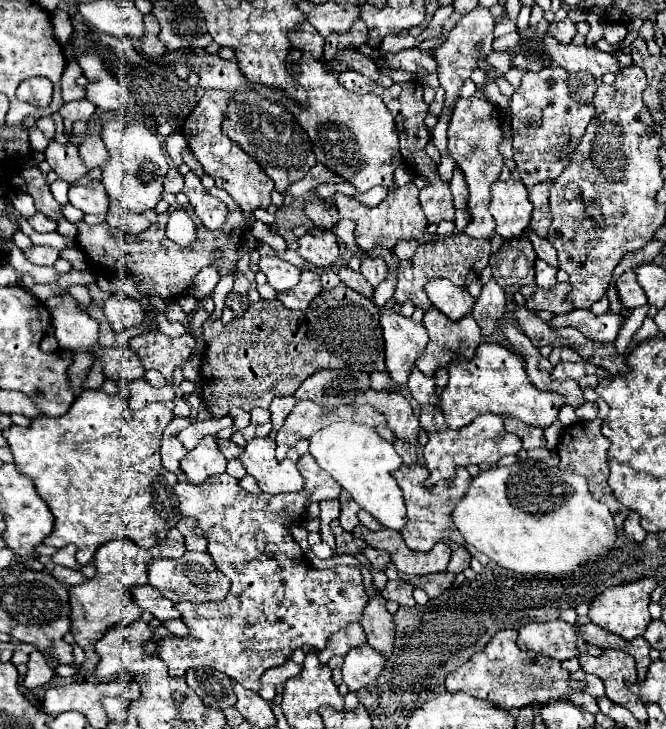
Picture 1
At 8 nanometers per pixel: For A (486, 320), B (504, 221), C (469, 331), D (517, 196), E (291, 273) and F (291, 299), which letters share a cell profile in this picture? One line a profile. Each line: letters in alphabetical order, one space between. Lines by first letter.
A
B D
C
E
F

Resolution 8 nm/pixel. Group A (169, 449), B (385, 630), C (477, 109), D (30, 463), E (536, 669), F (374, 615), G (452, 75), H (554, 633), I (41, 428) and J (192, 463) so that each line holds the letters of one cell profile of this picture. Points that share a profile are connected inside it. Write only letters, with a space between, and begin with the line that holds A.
A
B F
C
D I
E
G
H
J

